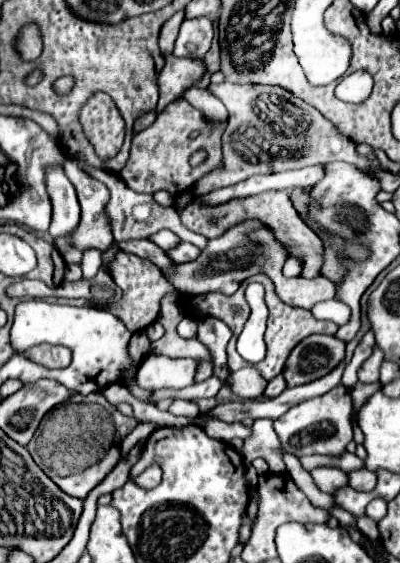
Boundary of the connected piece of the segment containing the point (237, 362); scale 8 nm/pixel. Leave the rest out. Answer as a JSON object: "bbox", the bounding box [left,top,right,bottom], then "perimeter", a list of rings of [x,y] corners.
{"bbox":[227,337,249,371],"perimeter":[[[233,337],[233,339],[229,341],[229,349],[227,349],[227,351],[229,351],[229,369],[231,369],[231,371],[237,371],[237,369],[249,365],[243,357],[237,355],[237,351],[235,351],[235,341],[237,341],[237,339]]]}

